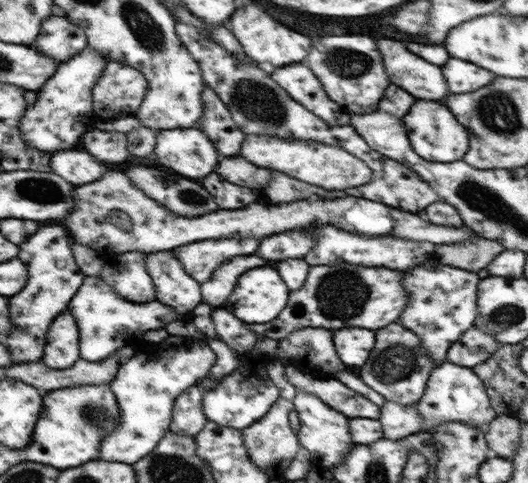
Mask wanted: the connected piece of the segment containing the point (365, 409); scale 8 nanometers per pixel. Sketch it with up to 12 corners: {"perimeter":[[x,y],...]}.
{"perimeter":[[293,365],[285,375],[347,418],[377,420],[365,396],[335,378],[316,379]]}

